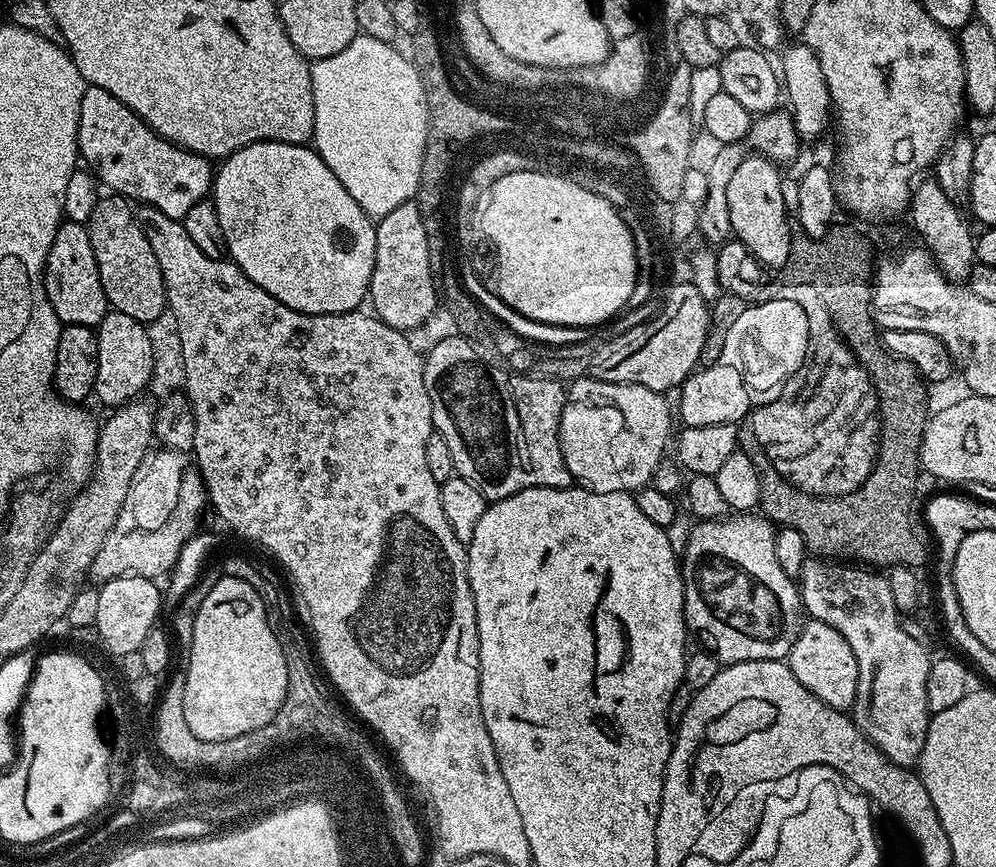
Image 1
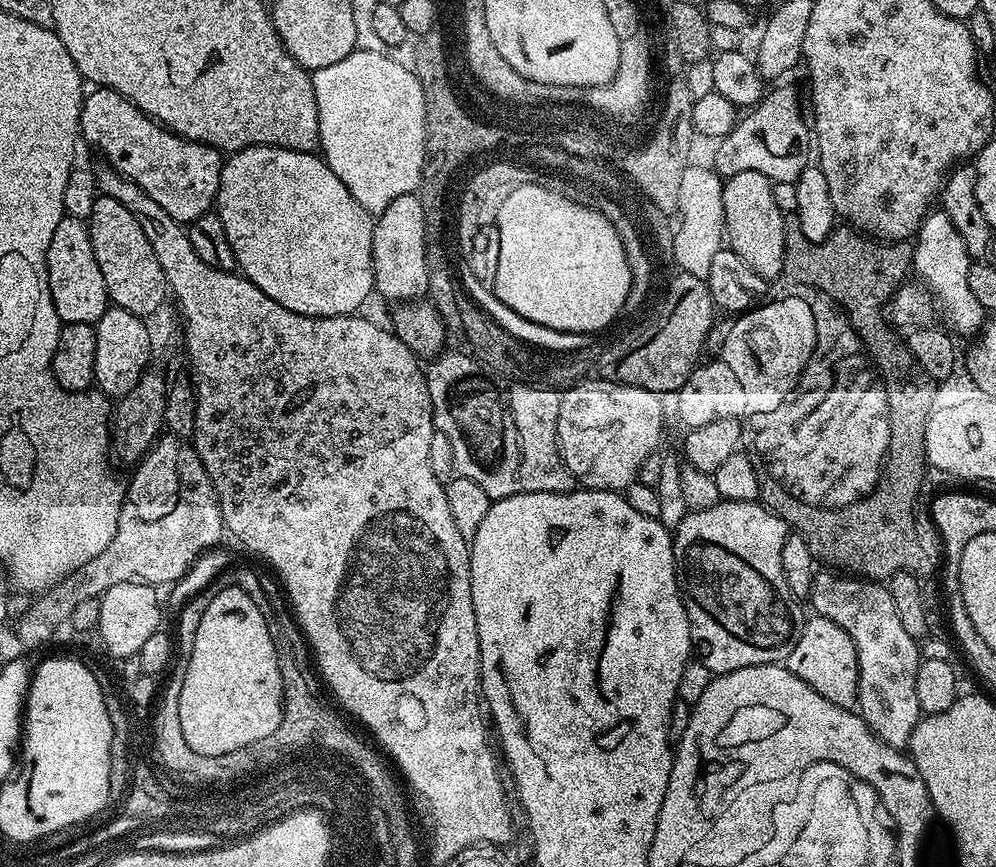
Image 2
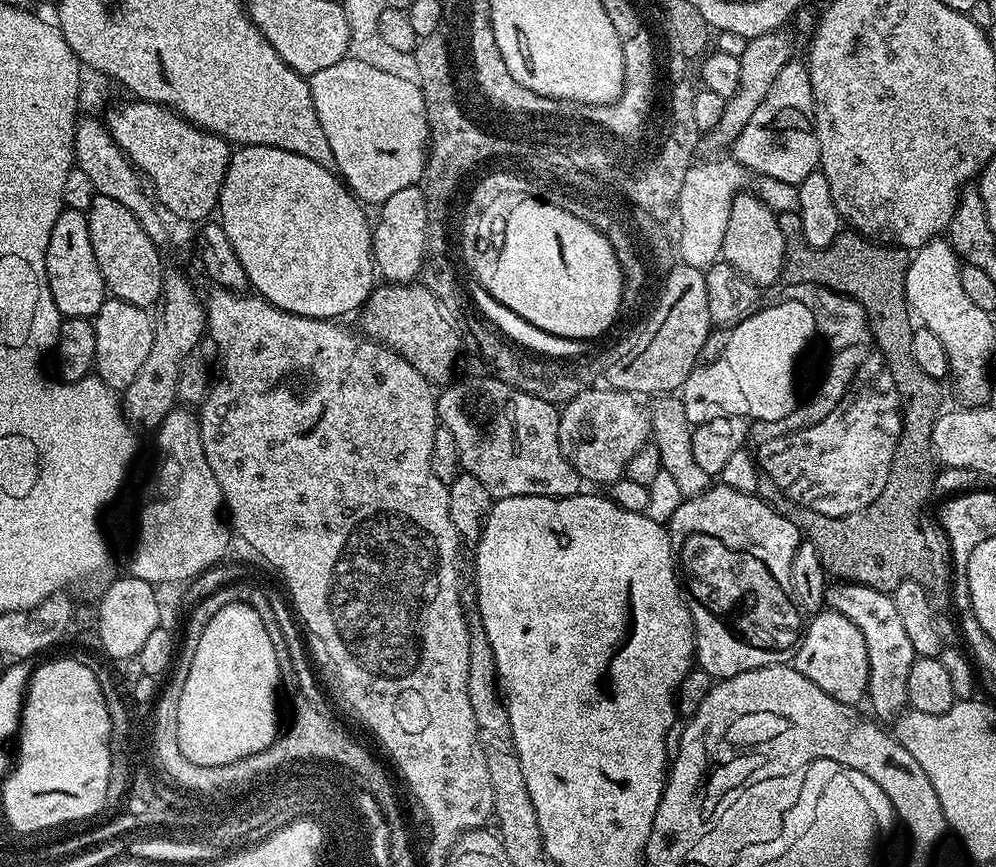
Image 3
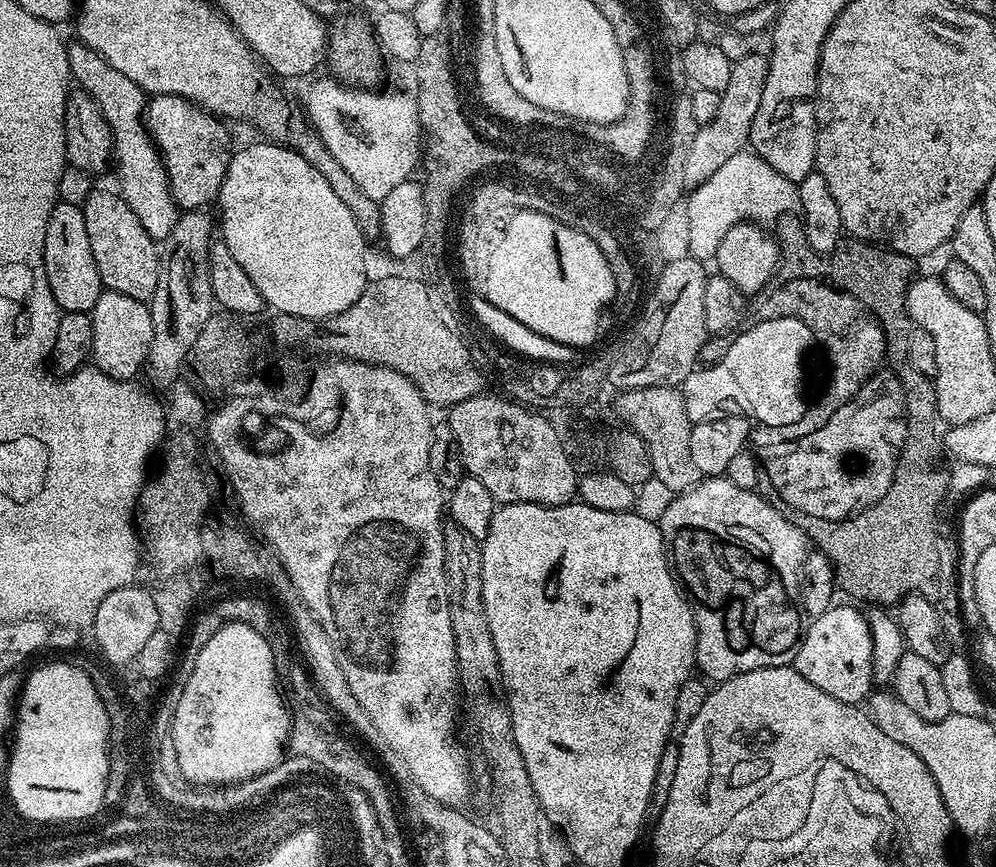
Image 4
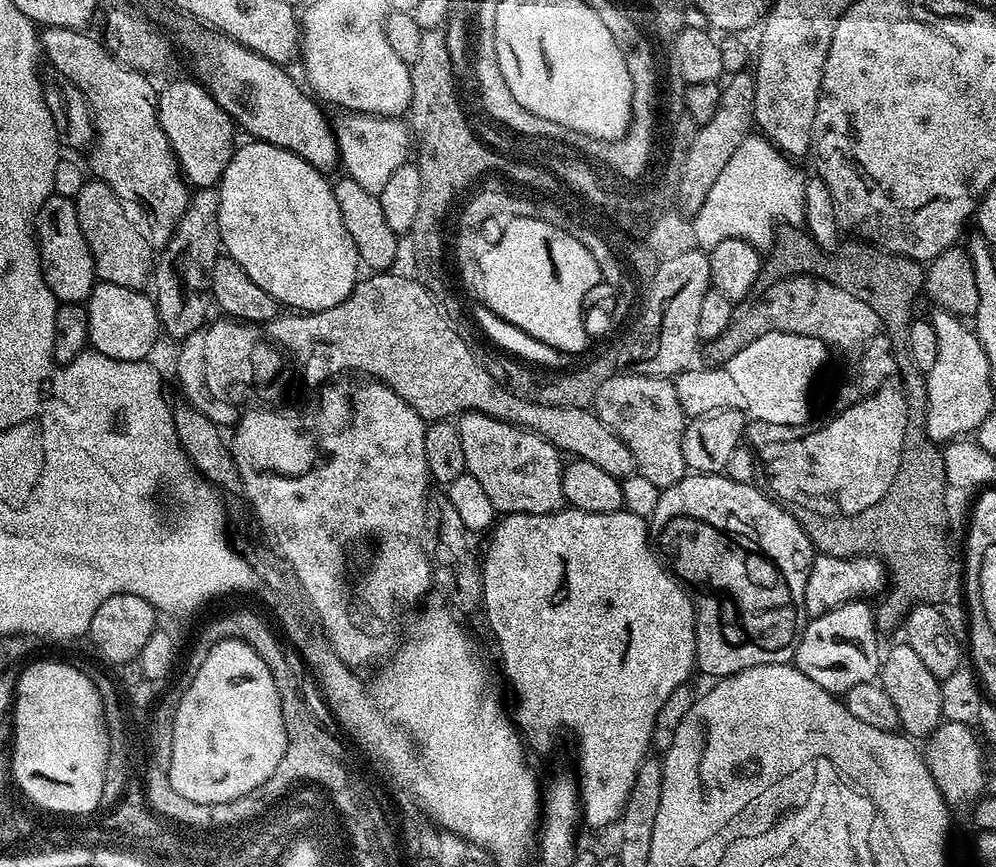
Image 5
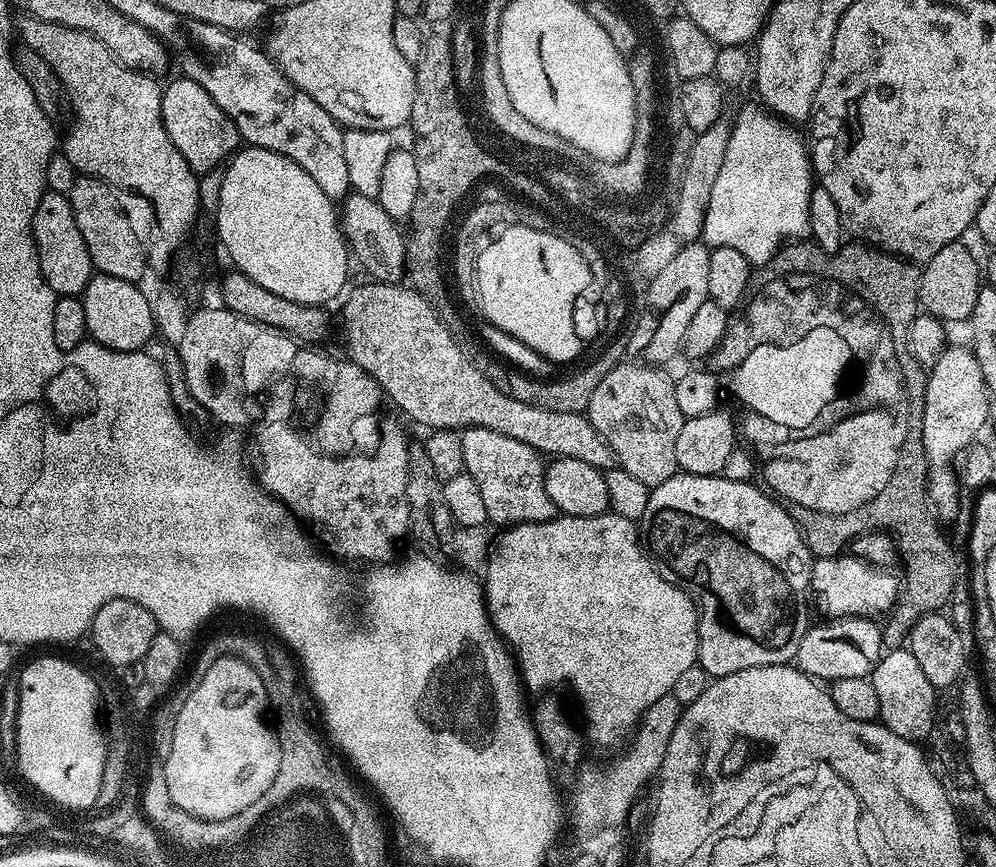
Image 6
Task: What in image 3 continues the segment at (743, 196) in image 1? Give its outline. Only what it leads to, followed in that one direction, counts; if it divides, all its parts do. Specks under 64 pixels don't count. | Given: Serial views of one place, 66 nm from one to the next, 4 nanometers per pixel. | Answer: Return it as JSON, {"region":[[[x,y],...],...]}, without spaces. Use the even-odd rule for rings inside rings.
{"region":[[[744,190],[734,198],[726,234],[722,238],[722,260],[763,290],[779,281],[784,268],[784,235],[778,230],[777,213],[759,195],[756,196]]]}

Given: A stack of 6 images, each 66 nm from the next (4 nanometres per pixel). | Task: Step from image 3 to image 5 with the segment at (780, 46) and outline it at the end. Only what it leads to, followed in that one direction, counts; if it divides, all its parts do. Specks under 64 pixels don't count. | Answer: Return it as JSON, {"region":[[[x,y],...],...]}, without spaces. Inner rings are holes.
{"region":[[[751,71],[731,73],[720,89],[718,110],[714,110],[714,118],[698,128],[686,150],[685,161],[682,162],[681,180],[677,186],[679,207],[685,208],[688,214],[695,214],[710,194],[710,186],[714,186],[714,178],[722,174],[726,162],[730,162],[730,154],[738,146],[742,146],[744,139],[750,135],[754,128],[753,116],[755,114],[755,78]]]}

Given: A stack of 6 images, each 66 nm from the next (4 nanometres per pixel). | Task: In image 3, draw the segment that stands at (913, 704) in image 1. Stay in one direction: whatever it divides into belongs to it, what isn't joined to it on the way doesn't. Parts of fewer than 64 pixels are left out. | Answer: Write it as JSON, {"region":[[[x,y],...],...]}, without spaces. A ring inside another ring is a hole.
{"region":[[[836,582],[825,591],[824,603],[829,609],[854,622],[854,626],[862,632],[862,639],[866,642],[866,658],[868,659],[868,690],[866,693],[867,703],[872,703],[872,708],[880,716],[895,718],[905,711],[908,701],[907,678],[910,675],[911,666],[917,660],[914,646],[910,646],[910,637],[906,635],[906,625],[898,610],[894,607],[889,593],[871,588],[868,584],[857,584],[855,582]]]}

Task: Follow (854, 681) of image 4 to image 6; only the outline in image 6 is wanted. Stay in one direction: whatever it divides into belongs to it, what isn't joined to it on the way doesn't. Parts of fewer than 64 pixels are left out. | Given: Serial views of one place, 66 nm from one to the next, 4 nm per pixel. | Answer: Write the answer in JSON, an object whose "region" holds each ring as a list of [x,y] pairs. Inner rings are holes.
{"region":[[[842,616],[824,623],[828,624],[809,627],[796,651],[795,667],[817,682],[871,677],[884,648],[881,625],[866,616]]]}

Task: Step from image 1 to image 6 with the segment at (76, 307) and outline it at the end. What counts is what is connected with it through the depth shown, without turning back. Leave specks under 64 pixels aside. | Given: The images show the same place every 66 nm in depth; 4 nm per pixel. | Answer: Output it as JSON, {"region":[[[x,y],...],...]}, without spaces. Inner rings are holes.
{"region":[[[45,191],[32,215],[32,237],[36,243],[36,264],[49,290],[56,292],[57,297],[83,294],[94,269],[90,250],[86,250],[86,242],[82,242],[82,233],[78,231],[78,222],[74,222],[74,210],[65,193]]]}

